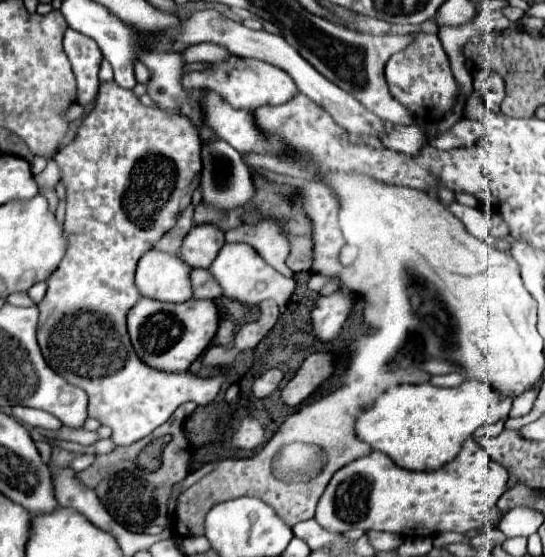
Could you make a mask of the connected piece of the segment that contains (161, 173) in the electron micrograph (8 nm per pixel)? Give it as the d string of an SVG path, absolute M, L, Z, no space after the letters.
M111 80L101 84L95 108L85 116L77 138L59 150L57 162L61 168L61 180L67 186L65 234L69 248L59 268L47 280L45 298L37 304L41 310L37 342L47 364L69 384L87 392L89 418L97 418L103 426L109 426L113 430L111 440L119 446L129 446L165 424L181 404L195 402L199 406L207 406L217 398L225 382L239 382L239 376L227 374L201 378L189 370L161 372L149 368L135 354L127 334L127 312L141 298L133 280L137 262L165 232L175 226L185 202L191 202L189 192L201 174L197 130L185 116L167 116L157 108L139 104L133 90L123 90L115 80Z

